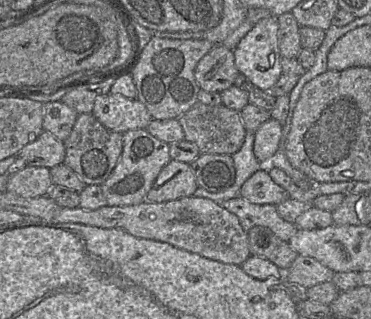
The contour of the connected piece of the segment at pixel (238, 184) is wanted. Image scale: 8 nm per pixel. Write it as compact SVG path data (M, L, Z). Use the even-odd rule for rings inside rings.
M247 131L242 147L231 155L235 167L235 181L231 187L220 193L212 193L198 187L192 197L207 198L221 206L224 201L239 197L245 181L258 170L261 170L261 162L253 153L253 145L254 132Z

